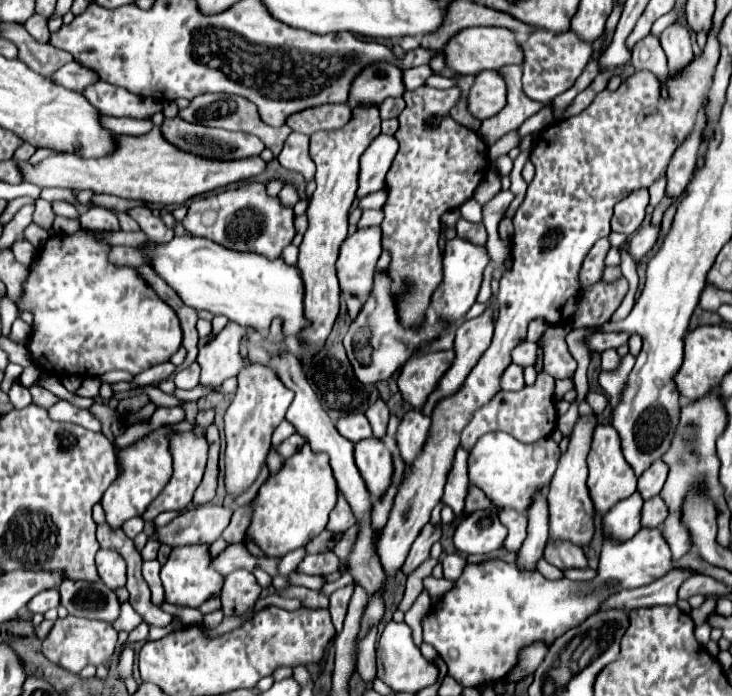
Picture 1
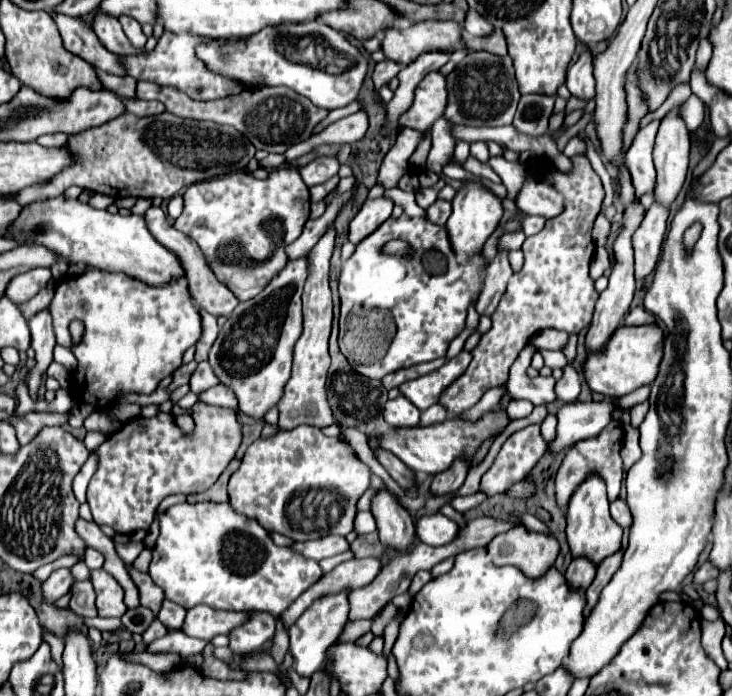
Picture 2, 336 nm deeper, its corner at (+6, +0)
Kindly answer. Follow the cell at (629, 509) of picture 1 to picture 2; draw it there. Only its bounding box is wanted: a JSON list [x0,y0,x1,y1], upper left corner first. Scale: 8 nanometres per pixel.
[565,558,597,590]

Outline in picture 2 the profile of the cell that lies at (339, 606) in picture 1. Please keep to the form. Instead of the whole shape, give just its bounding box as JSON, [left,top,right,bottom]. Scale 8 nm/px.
[279,558,381,628]

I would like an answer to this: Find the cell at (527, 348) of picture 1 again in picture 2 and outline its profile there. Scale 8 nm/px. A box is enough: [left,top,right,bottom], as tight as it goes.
[549,398,617,452]

